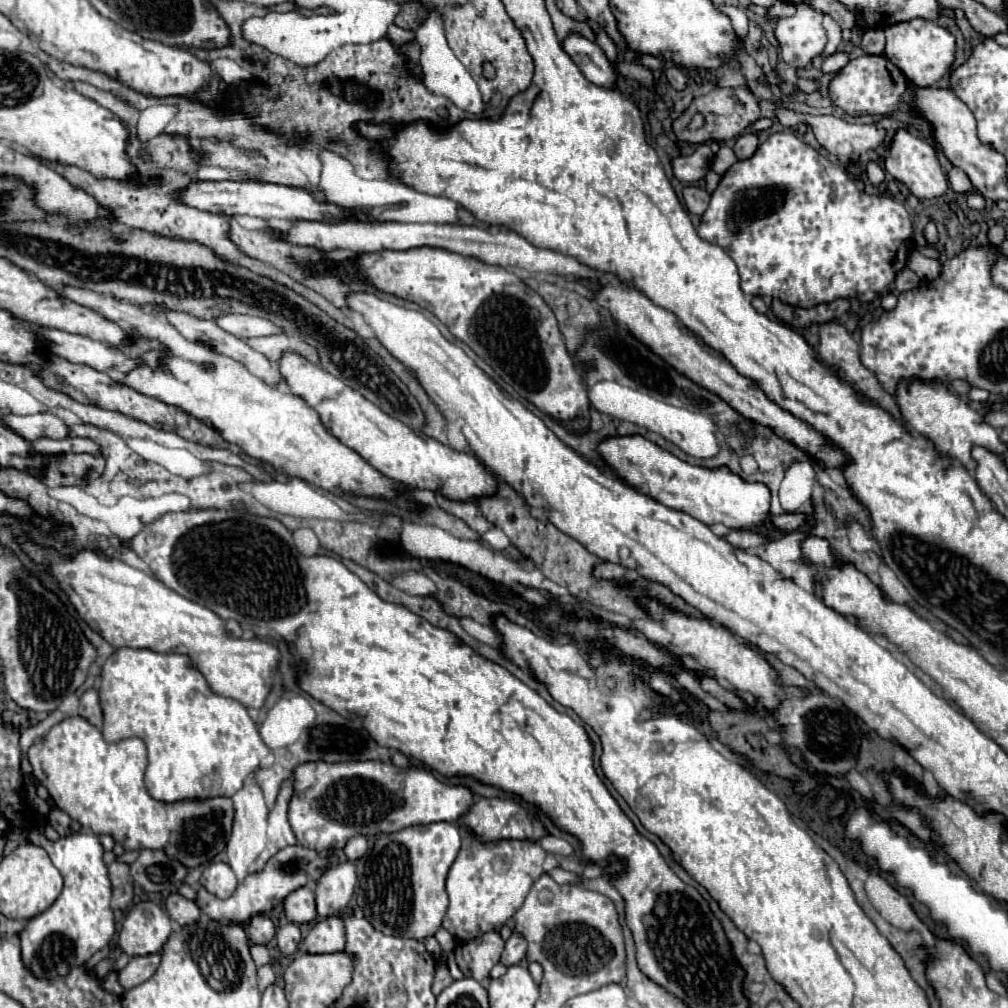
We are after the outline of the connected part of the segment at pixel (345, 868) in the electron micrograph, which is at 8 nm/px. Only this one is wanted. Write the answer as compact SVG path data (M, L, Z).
M343 862L329 866L315 888L315 902L317 902L317 914L321 918L339 914L341 908L349 904L353 898L357 884L357 874L353 862Z

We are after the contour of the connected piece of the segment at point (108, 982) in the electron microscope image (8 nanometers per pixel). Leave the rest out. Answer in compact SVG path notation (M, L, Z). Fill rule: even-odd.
M109 972L105 978L103 978L103 984L101 984L107 992L111 992L111 994L117 994L117 996L121 996L125 990L119 986L119 982L117 982L117 974L115 972Z

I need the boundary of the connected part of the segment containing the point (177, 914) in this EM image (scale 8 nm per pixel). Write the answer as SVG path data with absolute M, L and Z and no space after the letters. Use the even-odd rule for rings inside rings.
M169 894L165 898L165 910L167 910L169 918L175 920L177 924L181 924L181 926L195 922L201 916L199 908L191 900L183 898L181 894Z

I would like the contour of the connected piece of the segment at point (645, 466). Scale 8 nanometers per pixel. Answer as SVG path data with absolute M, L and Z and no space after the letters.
M633 434L633 436L611 436L599 442L597 452L603 462L631 488L637 488L641 494L673 508L681 510L707 526L723 524L735 530L759 530L769 534L775 530L769 514L771 492L763 482L747 482L727 466L719 468L701 468L691 466L671 452L663 450L655 442Z

